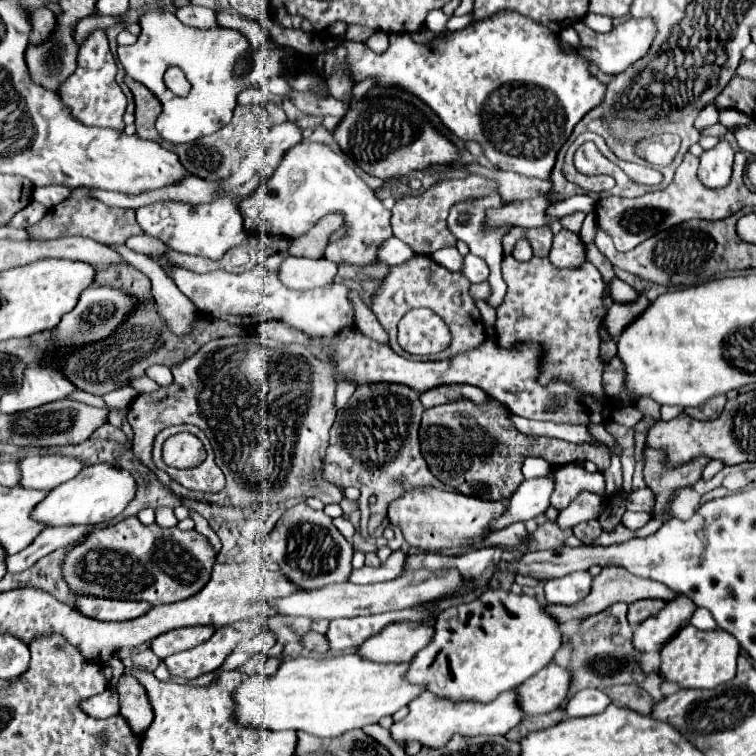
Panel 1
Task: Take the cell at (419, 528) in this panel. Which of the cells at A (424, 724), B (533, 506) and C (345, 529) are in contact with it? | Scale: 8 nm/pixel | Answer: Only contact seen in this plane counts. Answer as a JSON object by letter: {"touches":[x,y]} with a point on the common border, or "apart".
{"A":"apart","B":{"touches":[495,516]},"C":"apart"}

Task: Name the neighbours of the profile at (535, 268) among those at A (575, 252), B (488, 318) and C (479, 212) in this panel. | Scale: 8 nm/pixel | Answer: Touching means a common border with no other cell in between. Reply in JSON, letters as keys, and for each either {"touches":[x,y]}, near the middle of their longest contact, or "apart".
{"A":{"touches":[564,267]},"B":{"touches":[495,322]},"C":{"touches":[503,281]}}

